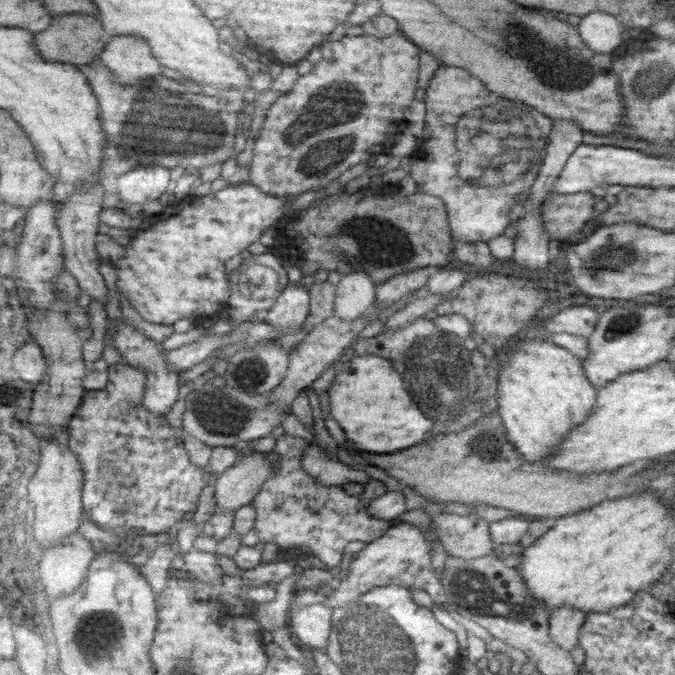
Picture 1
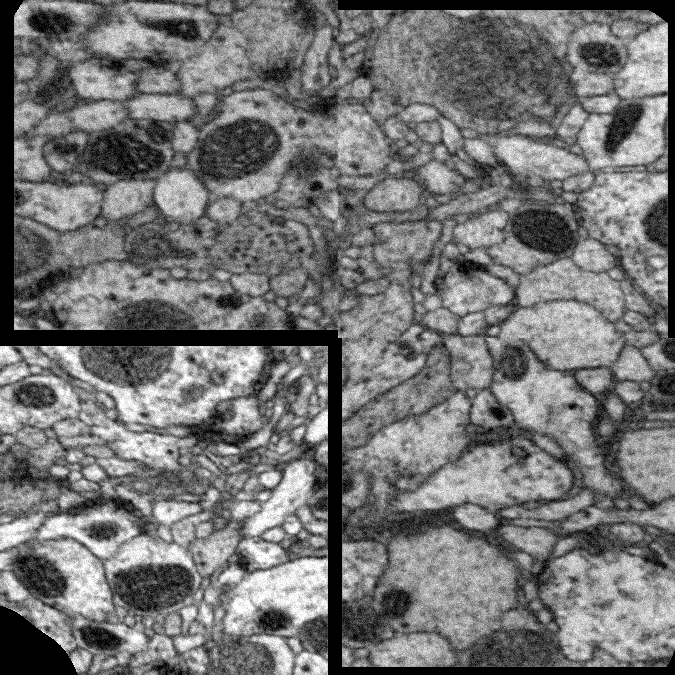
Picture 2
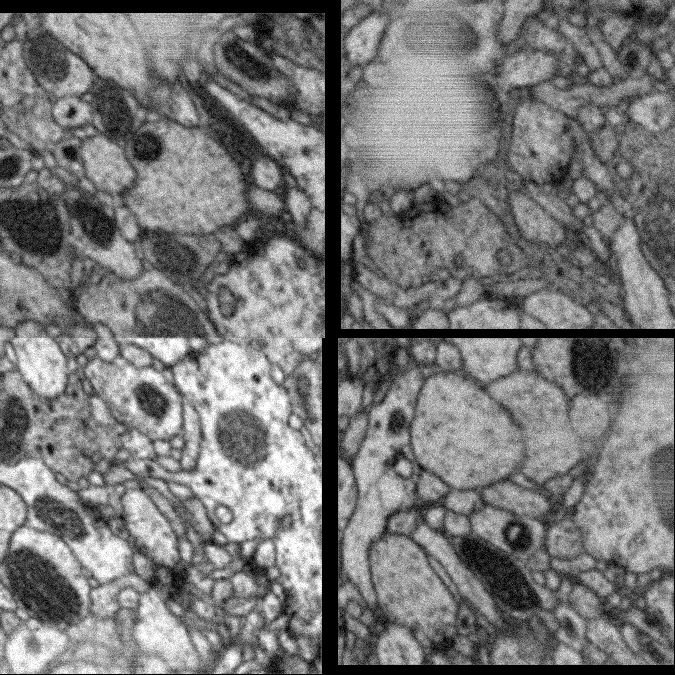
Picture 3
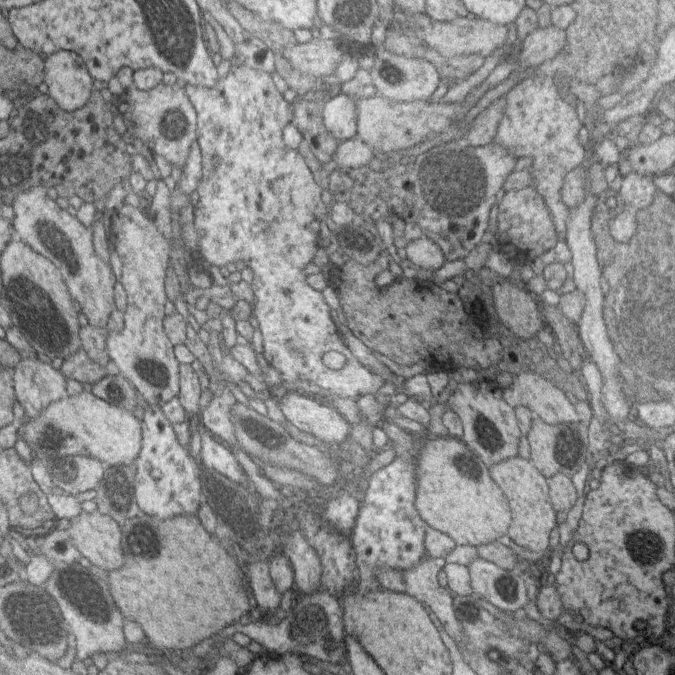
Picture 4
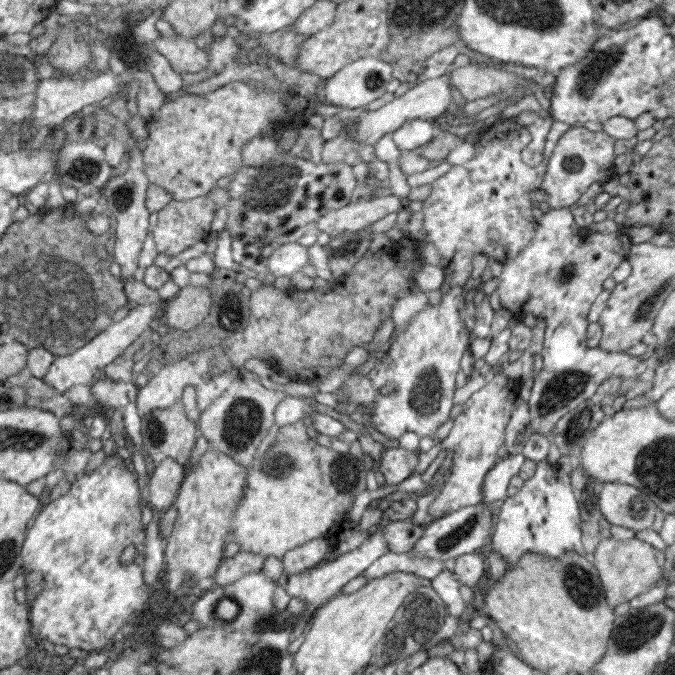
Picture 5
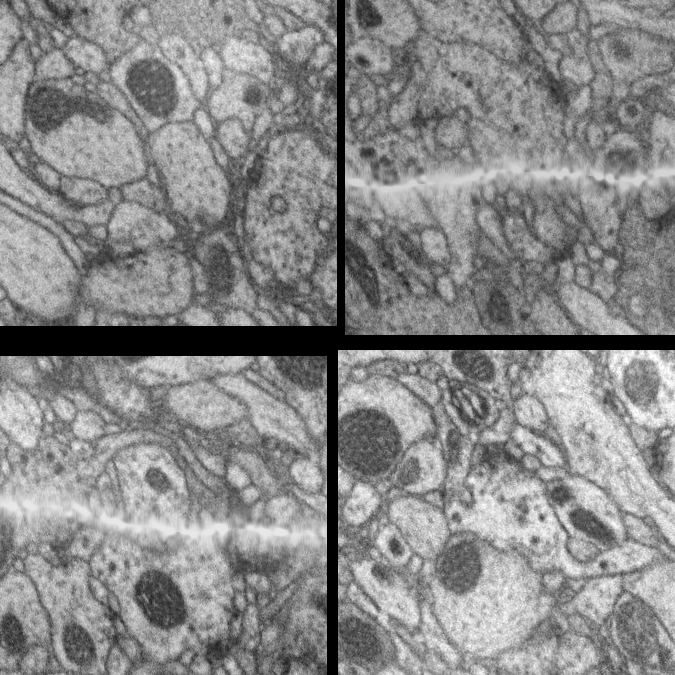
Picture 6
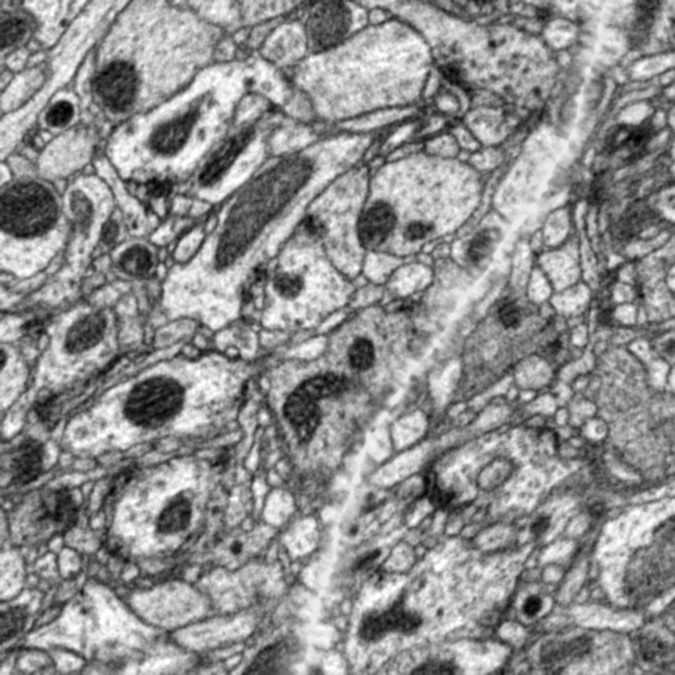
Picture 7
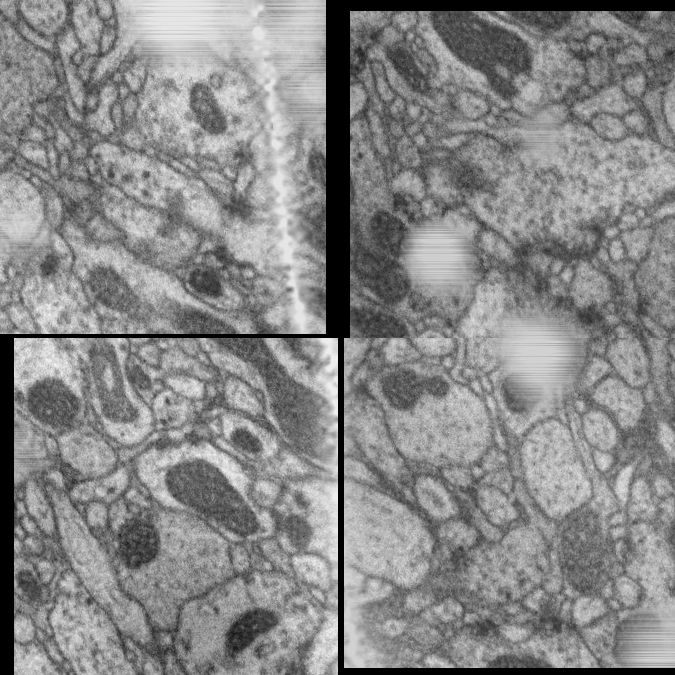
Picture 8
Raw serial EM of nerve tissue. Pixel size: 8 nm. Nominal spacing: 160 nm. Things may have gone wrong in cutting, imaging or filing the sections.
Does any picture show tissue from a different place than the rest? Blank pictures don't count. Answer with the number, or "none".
1

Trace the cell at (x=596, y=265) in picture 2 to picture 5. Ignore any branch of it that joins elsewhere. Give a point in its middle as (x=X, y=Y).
(x=165, y=482)

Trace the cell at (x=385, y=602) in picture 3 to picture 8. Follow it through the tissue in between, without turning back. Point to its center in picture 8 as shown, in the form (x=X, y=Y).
(x=378, y=531)

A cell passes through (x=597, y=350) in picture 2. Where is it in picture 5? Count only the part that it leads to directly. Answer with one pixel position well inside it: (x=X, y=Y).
(x=295, y=494)

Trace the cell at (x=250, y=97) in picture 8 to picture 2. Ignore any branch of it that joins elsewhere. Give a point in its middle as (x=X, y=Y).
(x=39, y=400)

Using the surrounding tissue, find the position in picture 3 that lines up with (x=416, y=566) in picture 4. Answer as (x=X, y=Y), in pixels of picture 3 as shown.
(x=400, y=501)

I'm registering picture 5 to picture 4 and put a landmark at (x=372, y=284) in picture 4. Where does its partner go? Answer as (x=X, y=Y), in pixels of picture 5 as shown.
(x=339, y=288)

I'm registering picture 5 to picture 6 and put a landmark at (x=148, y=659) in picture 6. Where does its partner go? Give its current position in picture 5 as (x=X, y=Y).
(x=569, y=331)

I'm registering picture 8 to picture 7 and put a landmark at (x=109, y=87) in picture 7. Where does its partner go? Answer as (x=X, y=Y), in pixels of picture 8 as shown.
(x=147, y=536)

